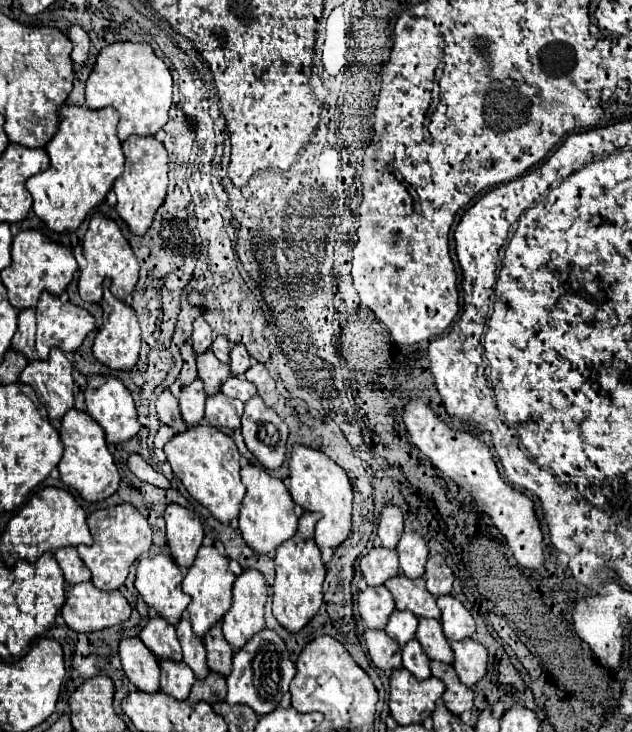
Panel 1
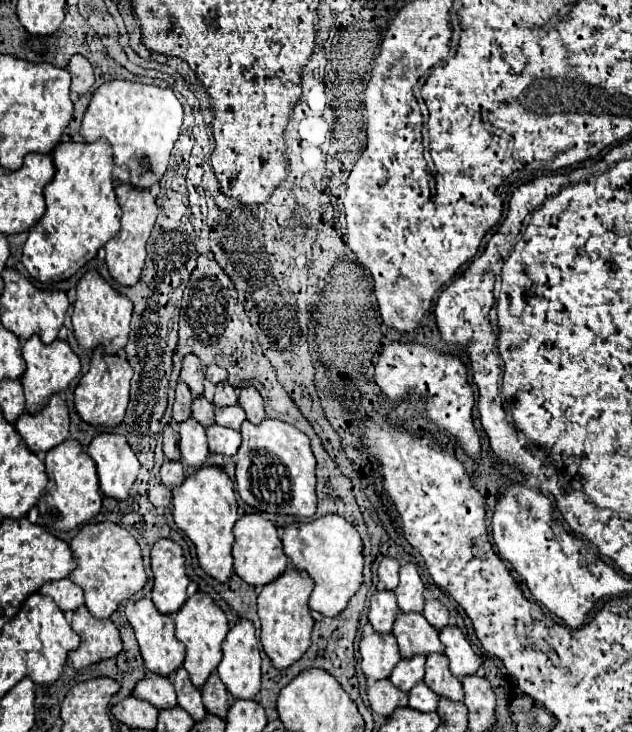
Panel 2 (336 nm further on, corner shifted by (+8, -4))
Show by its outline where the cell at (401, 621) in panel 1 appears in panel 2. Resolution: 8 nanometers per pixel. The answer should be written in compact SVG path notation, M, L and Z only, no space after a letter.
M416 654L412 658L402 658L396 668L390 674L390 680L394 686L398 686L400 690L408 692L412 686L416 686L416 682L420 682L424 678L424 656Z

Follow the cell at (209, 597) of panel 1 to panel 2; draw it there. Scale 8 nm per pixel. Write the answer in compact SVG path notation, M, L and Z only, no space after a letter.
M200 590L194 596L190 596L172 618L176 622L176 638L180 638L180 642L184 642L186 646L186 658L182 666L188 670L192 684L200 688L210 676L210 672L216 670L222 658L222 642L230 630L228 618L222 612L222 608L206 592Z

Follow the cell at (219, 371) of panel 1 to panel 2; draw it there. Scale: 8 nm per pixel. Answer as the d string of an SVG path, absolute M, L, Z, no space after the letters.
M196 396L192 402L192 418L196 418L202 426L214 424L214 404L206 400L206 396Z

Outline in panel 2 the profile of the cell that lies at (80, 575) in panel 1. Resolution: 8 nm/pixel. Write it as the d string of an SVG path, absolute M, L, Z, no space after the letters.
M68 578L46 582L38 592L46 594L46 596L52 596L54 602L60 606L62 612L76 610L78 606L84 604L84 592L82 592L82 588L76 586L76 584L72 584Z

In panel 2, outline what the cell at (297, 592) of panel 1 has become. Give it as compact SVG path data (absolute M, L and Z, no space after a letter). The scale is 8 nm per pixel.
M290 566L280 578L270 582L258 594L258 616L262 622L260 642L268 658L276 668L292 666L310 646L310 634L314 618L308 606L308 594L312 592L312 578L304 570Z

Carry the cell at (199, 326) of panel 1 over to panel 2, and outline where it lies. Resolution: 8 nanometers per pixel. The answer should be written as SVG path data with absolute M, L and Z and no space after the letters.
M188 354L182 360L182 372L180 372L180 382L186 382L192 390L194 396L202 394L202 382L204 382L204 364L196 354Z

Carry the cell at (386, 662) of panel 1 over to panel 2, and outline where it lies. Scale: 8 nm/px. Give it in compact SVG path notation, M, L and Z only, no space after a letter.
M388 678L368 682L366 694L368 694L372 710L382 716L390 716L398 706L408 704L408 694L404 690L392 686L392 682L388 682Z

